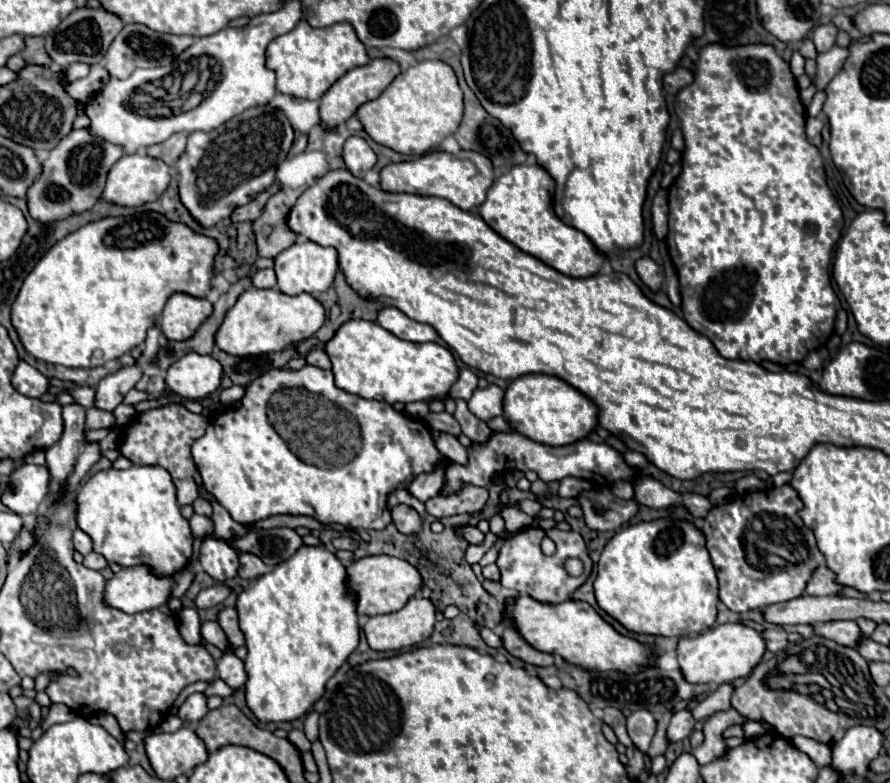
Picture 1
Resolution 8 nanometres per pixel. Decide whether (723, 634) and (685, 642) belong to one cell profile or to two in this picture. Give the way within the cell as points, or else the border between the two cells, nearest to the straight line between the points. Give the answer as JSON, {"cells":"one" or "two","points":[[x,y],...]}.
{"cells":"one","points":[[704,642]]}

